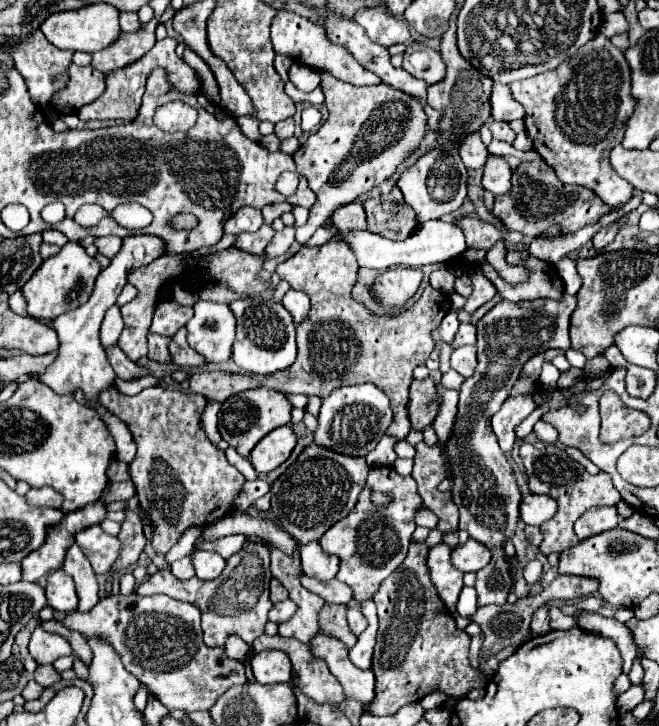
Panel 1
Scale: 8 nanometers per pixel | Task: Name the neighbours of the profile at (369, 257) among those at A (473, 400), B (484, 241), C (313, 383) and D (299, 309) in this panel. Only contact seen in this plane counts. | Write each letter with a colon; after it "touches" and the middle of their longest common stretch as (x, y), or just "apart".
A: apart
B: touches (463, 234)
C: touches (350, 248)
D: apart

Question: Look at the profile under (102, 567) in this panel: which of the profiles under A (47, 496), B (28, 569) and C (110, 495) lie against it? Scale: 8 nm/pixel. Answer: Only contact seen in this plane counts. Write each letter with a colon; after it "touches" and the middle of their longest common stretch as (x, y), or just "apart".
A: apart
B: touches (83, 529)
C: apart

